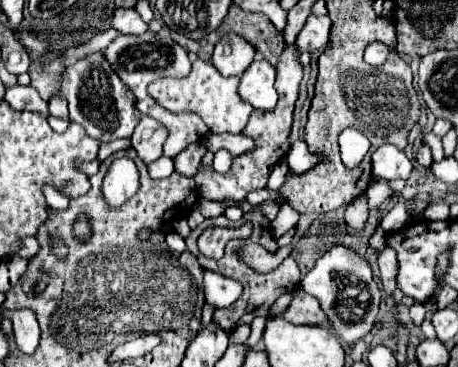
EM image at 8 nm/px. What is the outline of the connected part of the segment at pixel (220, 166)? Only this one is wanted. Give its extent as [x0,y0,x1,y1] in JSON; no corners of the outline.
[212,148,230,172]

